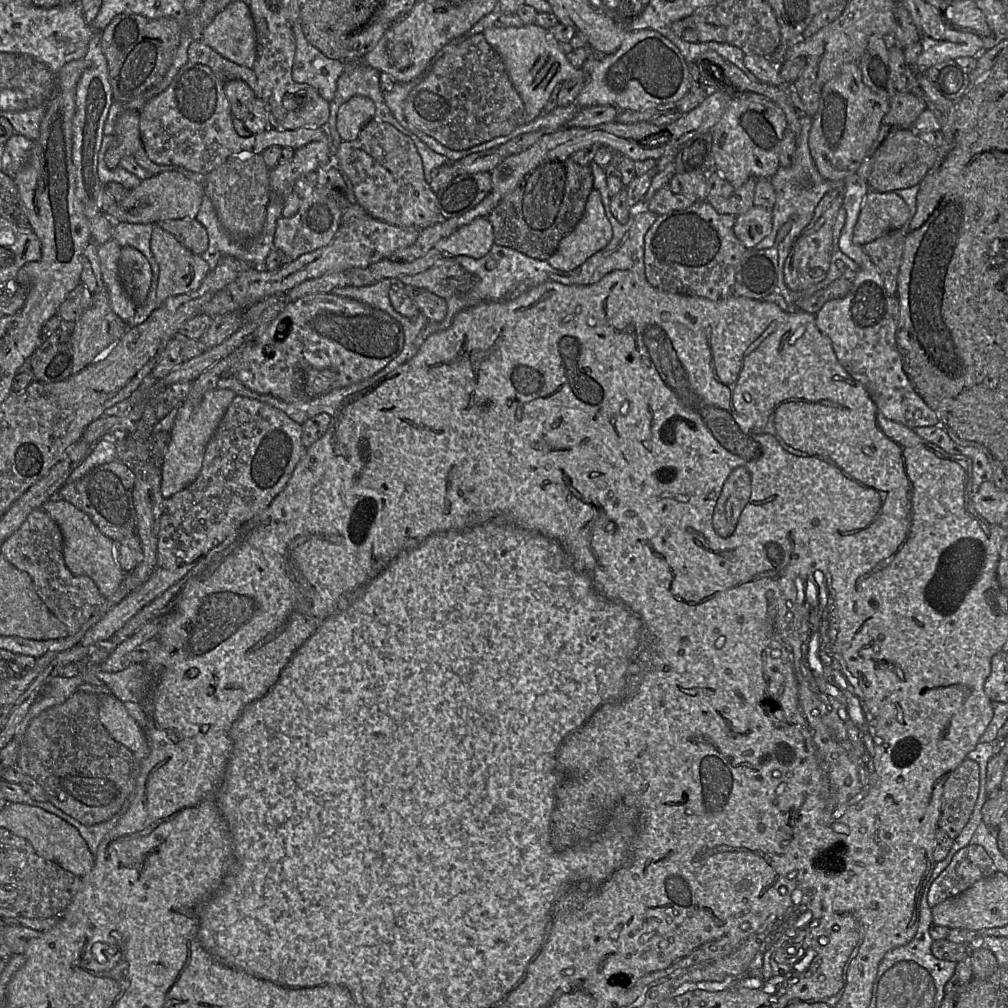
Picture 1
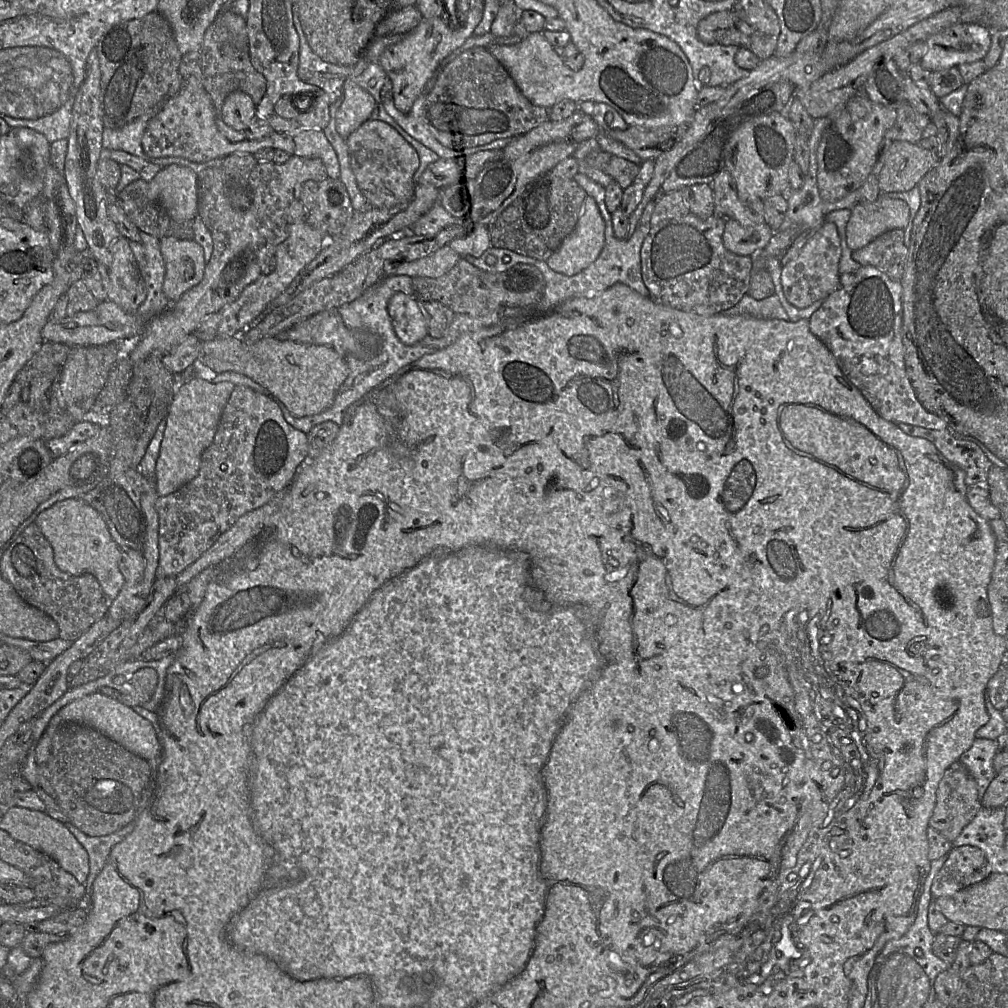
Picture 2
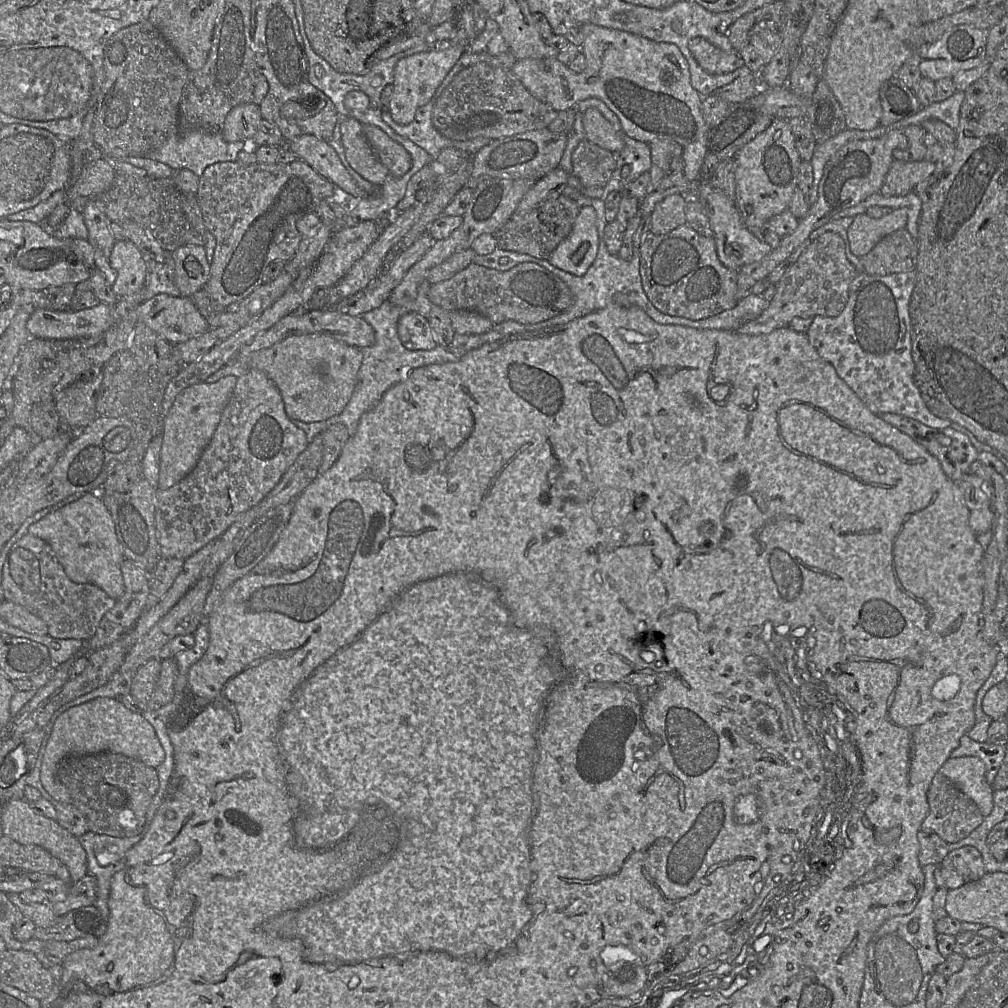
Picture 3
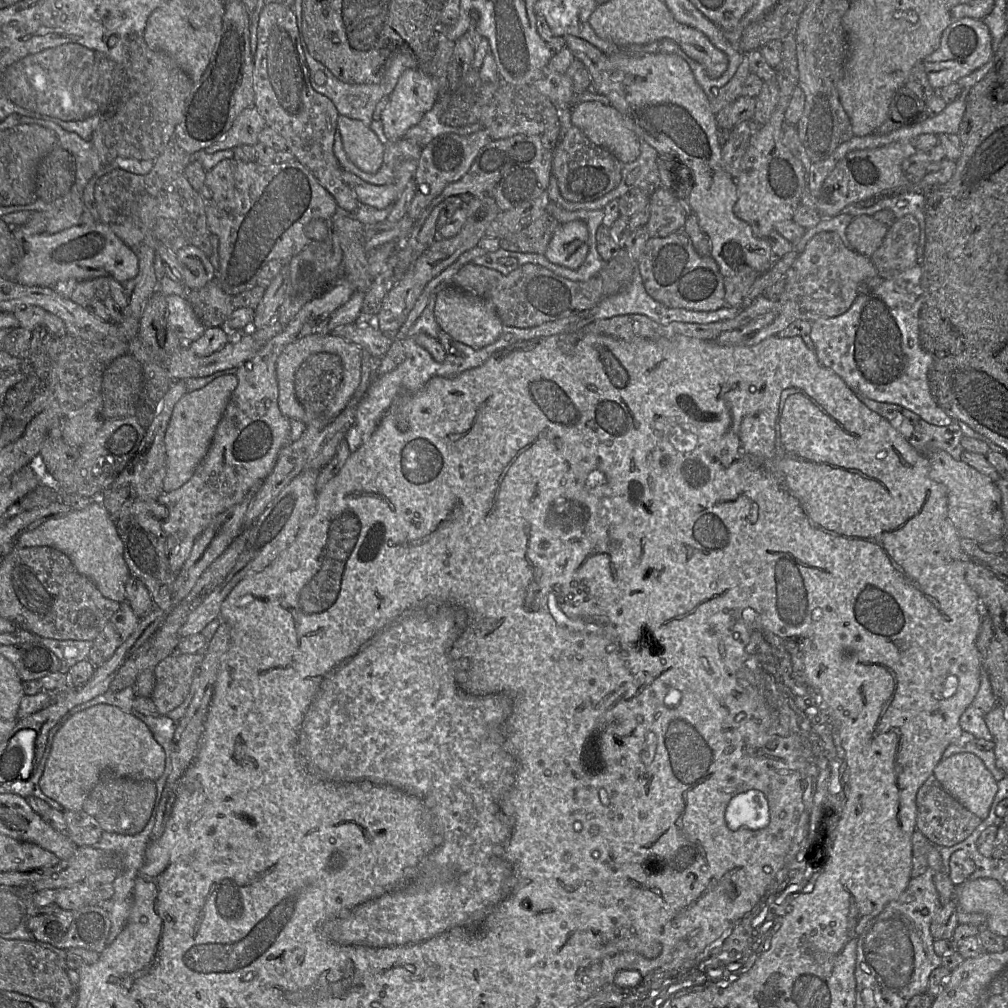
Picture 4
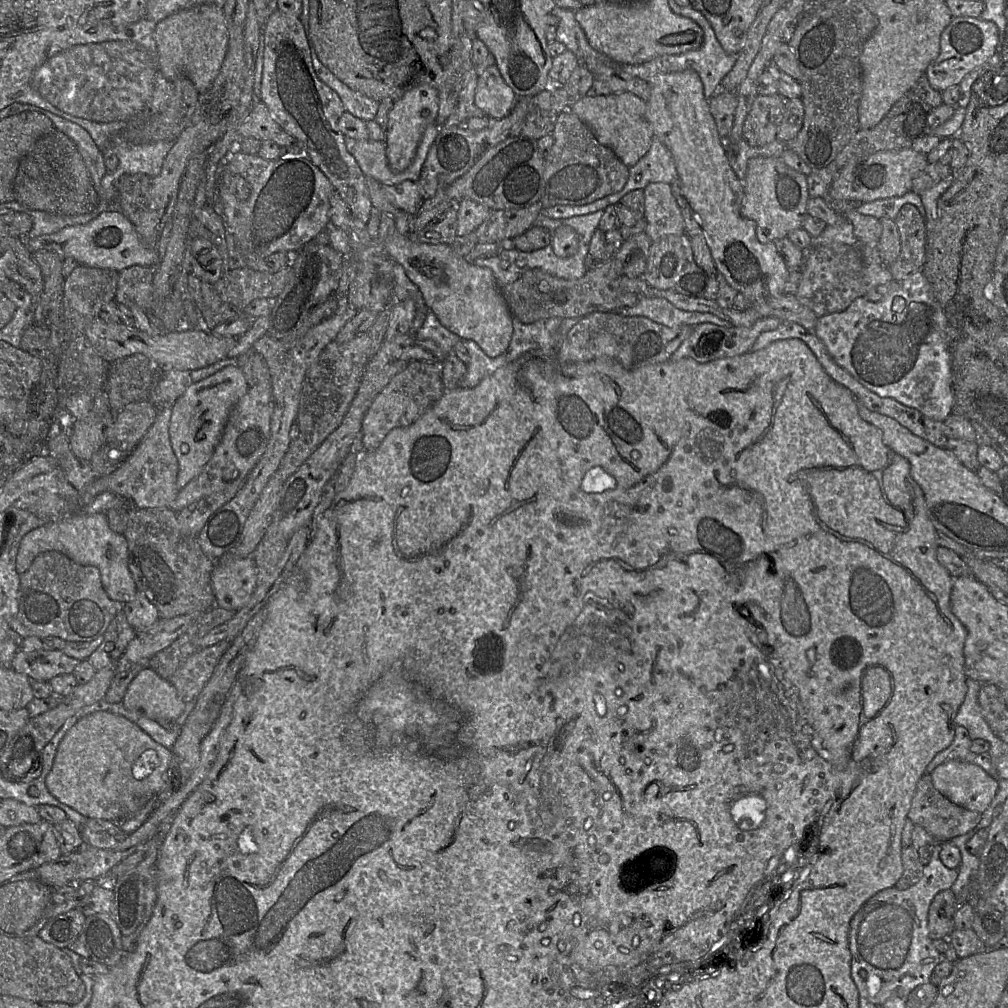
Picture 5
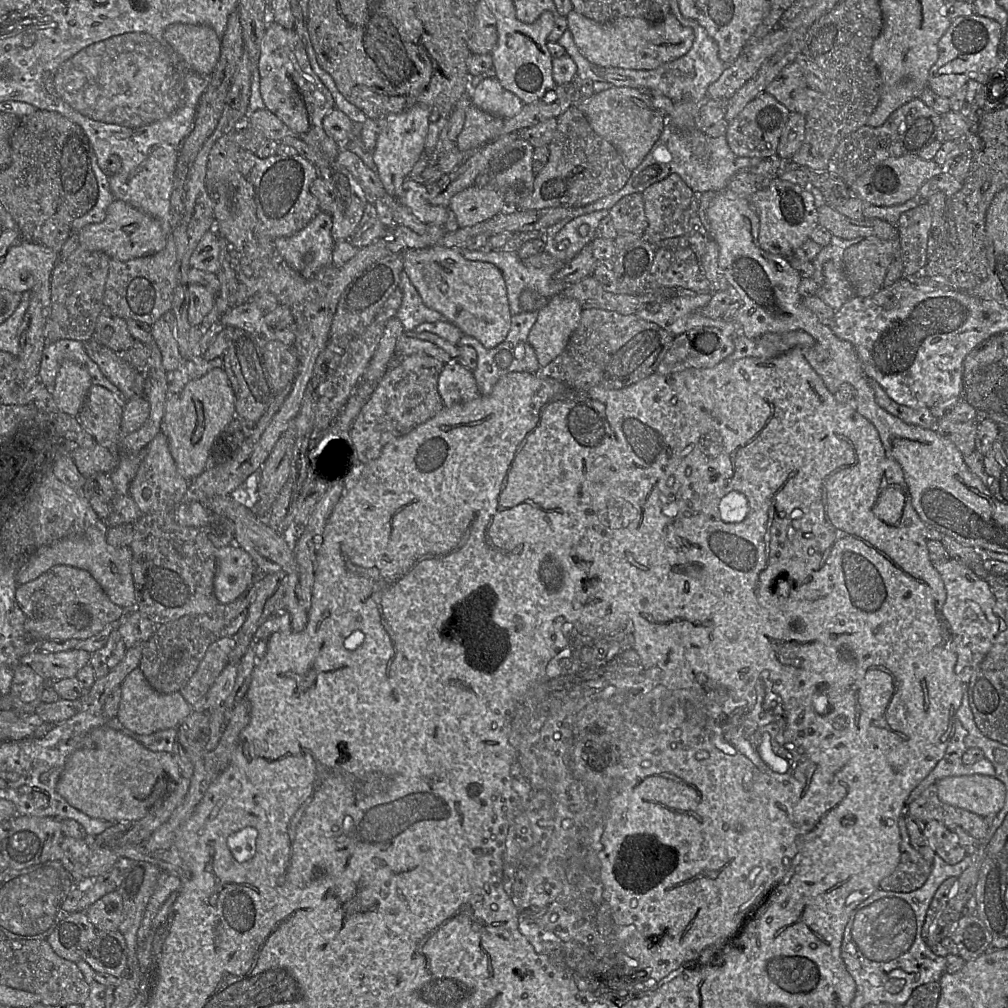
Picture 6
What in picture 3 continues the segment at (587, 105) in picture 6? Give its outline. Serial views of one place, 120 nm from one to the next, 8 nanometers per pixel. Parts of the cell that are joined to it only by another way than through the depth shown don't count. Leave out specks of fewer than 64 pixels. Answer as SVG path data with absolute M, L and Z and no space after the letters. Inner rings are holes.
M588 108L581 114L581 118L586 135L585 140L611 153L623 149L623 133L615 130L599 110Z

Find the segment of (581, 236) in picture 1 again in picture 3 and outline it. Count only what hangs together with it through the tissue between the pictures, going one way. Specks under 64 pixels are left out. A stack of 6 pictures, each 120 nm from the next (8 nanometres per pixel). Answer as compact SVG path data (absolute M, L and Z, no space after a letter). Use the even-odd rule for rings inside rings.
M591 206L580 208L572 230L547 261L574 276L583 276L593 264L599 247L596 212Z

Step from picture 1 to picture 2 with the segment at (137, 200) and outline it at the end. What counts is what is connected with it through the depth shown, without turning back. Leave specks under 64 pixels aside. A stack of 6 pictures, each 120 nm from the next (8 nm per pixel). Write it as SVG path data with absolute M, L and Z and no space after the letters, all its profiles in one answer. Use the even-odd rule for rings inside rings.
M169 165L163 167L149 181L148 198L155 200L175 221L193 221L198 215L198 175L188 167Z

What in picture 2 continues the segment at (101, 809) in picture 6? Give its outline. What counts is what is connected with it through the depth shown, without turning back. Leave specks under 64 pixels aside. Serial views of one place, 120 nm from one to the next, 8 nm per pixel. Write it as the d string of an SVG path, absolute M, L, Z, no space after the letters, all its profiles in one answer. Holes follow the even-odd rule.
M96 692L72 701L53 715L36 747L36 763L38 766L48 760L51 754L52 738L56 730L66 723L77 723L94 728L128 751L146 760L160 756L162 753L162 745L158 734L149 720L139 715L132 707L108 695Z

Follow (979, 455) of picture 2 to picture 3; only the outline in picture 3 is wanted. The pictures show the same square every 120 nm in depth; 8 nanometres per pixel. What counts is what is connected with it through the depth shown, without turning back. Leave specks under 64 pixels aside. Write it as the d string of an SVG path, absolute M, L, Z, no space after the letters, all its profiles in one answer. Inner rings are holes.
M881 413L878 416L923 446L939 461L944 473L955 482L958 482L963 475L970 473L971 464L978 458L978 451L971 444L969 438L951 427L932 428L917 420L895 413Z

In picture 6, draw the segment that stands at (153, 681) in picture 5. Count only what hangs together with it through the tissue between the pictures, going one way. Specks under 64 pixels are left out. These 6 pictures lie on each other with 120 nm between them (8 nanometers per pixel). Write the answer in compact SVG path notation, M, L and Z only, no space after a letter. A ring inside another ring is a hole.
M139 667L126 676L121 688L122 697L117 718L127 729L140 735L150 735L160 730L177 728L193 711L192 706L186 702L180 691L162 694L154 690Z

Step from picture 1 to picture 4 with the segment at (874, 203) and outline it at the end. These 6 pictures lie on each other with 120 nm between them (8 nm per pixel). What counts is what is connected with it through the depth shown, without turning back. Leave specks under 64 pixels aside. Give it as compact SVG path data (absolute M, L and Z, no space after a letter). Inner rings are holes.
M873 216L854 217L846 229L846 236L856 252L871 257L881 246L889 227Z

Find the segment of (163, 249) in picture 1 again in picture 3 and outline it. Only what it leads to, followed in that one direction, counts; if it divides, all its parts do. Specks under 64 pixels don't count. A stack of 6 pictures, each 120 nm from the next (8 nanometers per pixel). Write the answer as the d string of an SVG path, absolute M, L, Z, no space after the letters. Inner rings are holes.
M183 245L171 253L174 261L174 283L181 296L191 299L210 276L210 263L201 245Z

